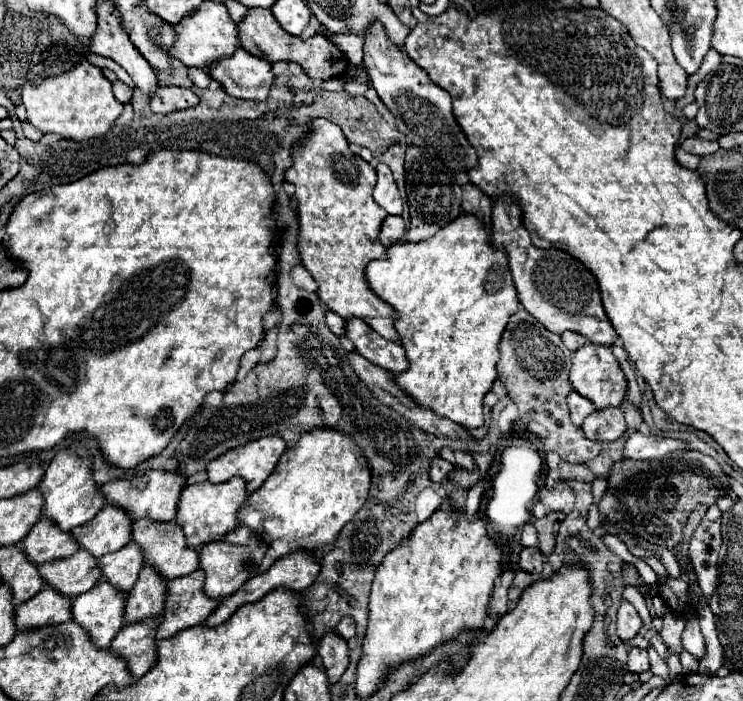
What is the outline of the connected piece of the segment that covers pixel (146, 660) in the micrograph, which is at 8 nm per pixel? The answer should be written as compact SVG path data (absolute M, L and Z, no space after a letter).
M146 618L142 622L126 624L112 640L110 650L126 658L132 676L138 680L156 662L156 630L160 618Z

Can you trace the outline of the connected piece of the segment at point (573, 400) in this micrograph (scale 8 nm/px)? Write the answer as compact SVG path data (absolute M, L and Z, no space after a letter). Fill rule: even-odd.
M578 392L568 394L568 406L570 406L570 418L576 426L582 426L584 418L594 412L594 408L592 408L594 404L586 402L586 398L582 398Z

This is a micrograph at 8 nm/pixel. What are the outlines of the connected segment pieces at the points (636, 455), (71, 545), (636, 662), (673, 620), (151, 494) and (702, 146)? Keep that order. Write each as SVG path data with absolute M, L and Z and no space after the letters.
M632 432L628 436L626 444L624 444L624 458L630 458L630 460L652 460L652 458L664 458L670 452L684 450L684 448L688 448L688 444L682 442L682 440L672 440L672 438Z
M42 516L38 524L22 540L24 552L36 564L44 564L54 558L66 558L78 550L78 542L72 532L62 532L56 522Z
M630 648L628 654L628 670L634 674L642 674L646 670L650 670L650 660L648 660L648 652L640 650L640 648Z
M666 610L666 612L664 612L664 624L662 624L660 636L662 636L662 640L666 642L666 646L672 648L674 654L680 654L680 652L682 652L682 644L680 644L680 642L682 642L682 640L680 640L682 630L684 630L684 620L682 620L682 616Z
M146 470L140 476L134 478L122 478L122 480L110 480L108 484L104 484L100 490L102 494L108 498L108 502L122 506L124 510L128 510L134 518L142 518L142 516L150 516L152 520L174 520L176 518L176 510L178 510L178 498L182 488L186 486L186 478L168 470Z
M688 138L682 142L682 148L690 154L698 154L698 156L706 156L706 154L714 154L720 146L718 142L712 140L702 140L702 138Z

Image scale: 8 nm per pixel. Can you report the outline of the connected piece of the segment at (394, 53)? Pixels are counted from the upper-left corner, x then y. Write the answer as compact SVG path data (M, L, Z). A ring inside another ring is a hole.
M374 20L364 32L364 66L378 96L388 106L392 116L396 116L396 128L406 136L408 144L422 146L424 150L430 150L430 154L434 154L436 148L438 158L446 158L452 170L470 170L476 166L476 150L470 146L452 116L450 94L430 82L426 70L416 66L408 54L388 38L386 28L378 20Z

